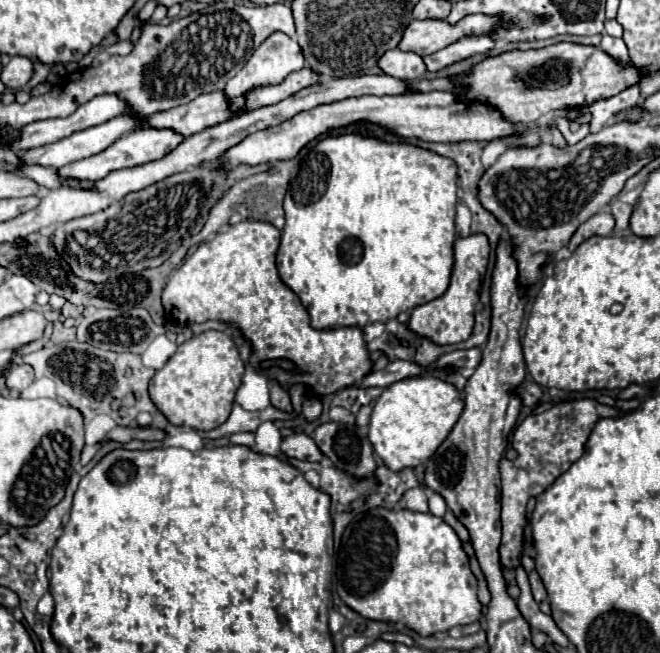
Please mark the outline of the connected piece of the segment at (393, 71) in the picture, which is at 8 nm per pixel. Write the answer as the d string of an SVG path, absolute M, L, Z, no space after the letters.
M391 49L377 61L377 67L383 73L389 73L389 77L401 77L401 81L413 81L427 73L425 63L415 53L405 53L399 49Z

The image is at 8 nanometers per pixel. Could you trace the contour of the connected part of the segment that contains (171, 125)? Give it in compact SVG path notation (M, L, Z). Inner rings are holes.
M217 91L201 95L177 109L149 115L145 125L153 125L153 129L177 129L177 133L189 137L227 119L231 119L231 111L227 109L223 91Z

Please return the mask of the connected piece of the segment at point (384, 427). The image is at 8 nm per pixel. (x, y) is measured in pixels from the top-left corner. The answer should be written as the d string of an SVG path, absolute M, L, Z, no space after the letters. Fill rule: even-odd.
M411 377L389 385L375 401L369 421L369 441L381 463L393 471L425 465L437 445L449 435L463 409L463 395L439 377Z

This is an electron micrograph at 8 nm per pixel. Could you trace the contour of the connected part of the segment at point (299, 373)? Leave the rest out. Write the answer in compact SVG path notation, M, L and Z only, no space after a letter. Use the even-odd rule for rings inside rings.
M241 221L217 233L213 241L197 247L197 251L169 277L169 283L163 289L165 317L179 325L219 319L239 329L251 351L249 365L257 373L279 381L285 391L295 383L305 383L307 389L317 383L317 387L313 387L315 393L331 383L333 395L343 387L361 383L371 369L361 329L341 327L317 331L311 327L309 313L299 297L277 275L275 255L279 239L281 233L271 223L263 221ZM269 359L287 359L295 369L287 371L279 365L263 369L261 363Z

